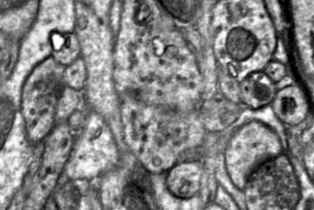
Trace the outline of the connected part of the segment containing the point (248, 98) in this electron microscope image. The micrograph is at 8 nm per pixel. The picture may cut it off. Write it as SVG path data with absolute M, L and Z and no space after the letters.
M264 71L253 72L240 82L241 103L259 109L272 103L276 95L274 83Z

